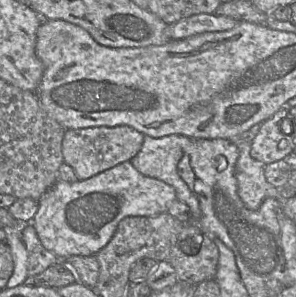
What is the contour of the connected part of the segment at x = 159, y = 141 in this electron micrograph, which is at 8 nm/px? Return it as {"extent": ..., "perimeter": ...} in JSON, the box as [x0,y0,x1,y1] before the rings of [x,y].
{"extent":[130,134,201,222],"perimeter":[[[172,134],[160,138],[145,135],[140,151],[130,160],[141,174],[161,180],[176,191],[176,198],[188,205],[193,222],[201,214],[198,198],[180,177],[177,166],[192,139],[184,135]]]}

